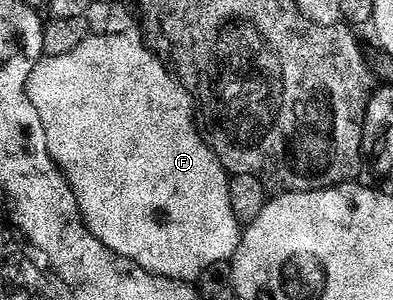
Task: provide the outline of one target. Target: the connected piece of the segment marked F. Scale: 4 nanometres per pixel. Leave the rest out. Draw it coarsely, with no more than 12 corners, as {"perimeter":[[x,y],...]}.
{"perimeter":[[135,31],[24,89],[84,225],[185,282],[242,225]]}

